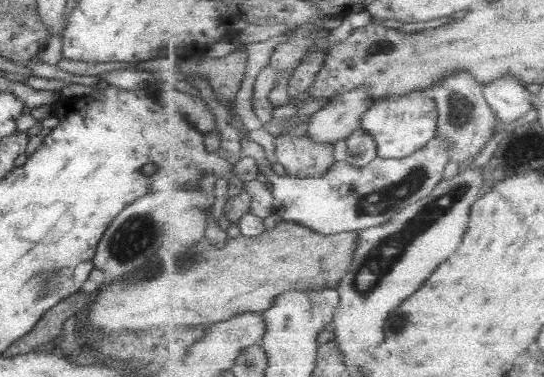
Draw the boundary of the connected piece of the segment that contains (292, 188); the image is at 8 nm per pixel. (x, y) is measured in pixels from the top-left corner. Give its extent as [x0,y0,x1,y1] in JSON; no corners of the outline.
[239,135,451,235]

